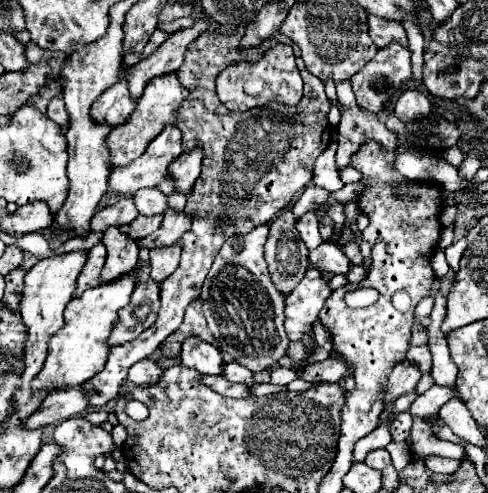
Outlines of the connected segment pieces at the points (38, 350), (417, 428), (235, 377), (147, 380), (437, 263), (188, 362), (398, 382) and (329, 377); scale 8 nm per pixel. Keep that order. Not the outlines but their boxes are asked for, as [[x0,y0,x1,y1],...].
[[21,250,87,380],[407,416,465,458],[225,362,257,388],[129,360,163,386],[431,250,449,278],[181,336,225,374],[385,362,421,404],[297,356,349,382]]

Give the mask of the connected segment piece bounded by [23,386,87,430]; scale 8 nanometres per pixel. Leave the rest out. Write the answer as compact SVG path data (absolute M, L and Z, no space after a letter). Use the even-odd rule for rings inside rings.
M65 388L65 390L55 390L53 394L47 394L47 400L43 400L41 408L35 410L23 424L31 430L35 428L45 428L49 424L73 418L75 414L81 414L87 408L87 394L83 388Z

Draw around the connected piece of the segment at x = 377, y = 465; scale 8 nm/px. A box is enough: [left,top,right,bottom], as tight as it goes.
[365,450,391,470]

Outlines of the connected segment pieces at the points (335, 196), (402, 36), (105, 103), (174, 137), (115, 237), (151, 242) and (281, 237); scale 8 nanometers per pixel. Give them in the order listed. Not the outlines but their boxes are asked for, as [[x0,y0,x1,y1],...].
[[329,182,363,202],[369,14,407,48],[91,80,137,128],[109,126,183,194],[101,228,139,284],[137,210,191,250],[265,210,309,296]]

